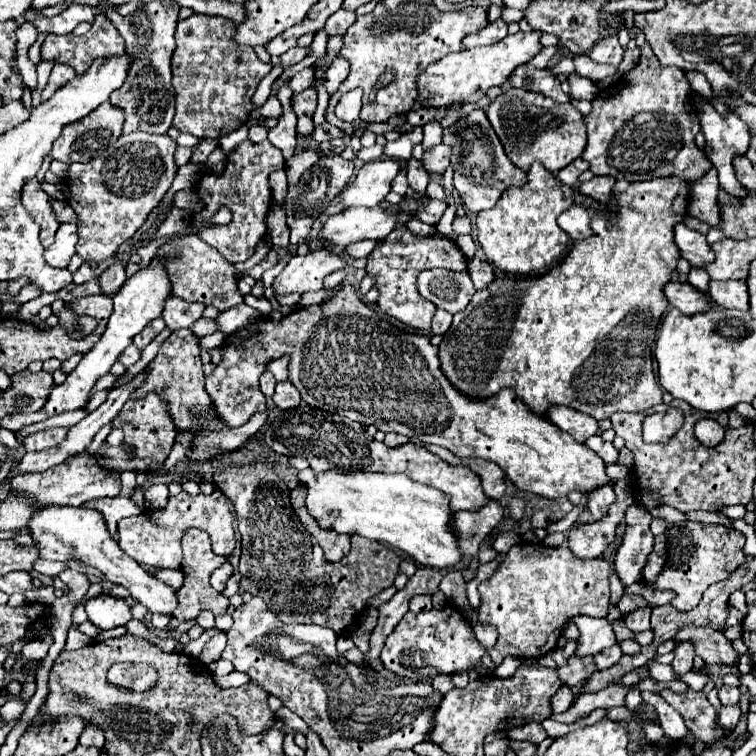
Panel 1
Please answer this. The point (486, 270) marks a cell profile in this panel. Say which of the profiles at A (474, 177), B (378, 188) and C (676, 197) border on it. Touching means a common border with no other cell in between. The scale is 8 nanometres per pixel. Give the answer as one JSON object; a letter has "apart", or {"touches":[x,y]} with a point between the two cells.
{"A":"apart","B":"apart","C":{"touches":[487,287]}}

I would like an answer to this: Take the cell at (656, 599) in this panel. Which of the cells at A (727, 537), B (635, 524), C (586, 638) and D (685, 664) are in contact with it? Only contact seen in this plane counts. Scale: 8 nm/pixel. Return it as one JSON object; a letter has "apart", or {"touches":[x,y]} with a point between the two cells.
{"A":{"touches":[666,590]},"B":{"touches":[633,583]},"C":"apart","D":"apart"}

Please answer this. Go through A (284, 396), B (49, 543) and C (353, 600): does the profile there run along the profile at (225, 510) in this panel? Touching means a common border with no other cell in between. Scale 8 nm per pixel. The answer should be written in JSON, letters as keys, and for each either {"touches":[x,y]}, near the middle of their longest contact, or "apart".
{"A":"apart","B":{"touches":[132,557]},"C":{"touches":[227,496]}}

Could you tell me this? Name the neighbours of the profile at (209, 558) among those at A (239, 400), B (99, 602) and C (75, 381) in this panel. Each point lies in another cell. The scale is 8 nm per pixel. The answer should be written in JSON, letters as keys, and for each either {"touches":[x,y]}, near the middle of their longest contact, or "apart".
{"A":"apart","B":"apart","C":"apart"}

